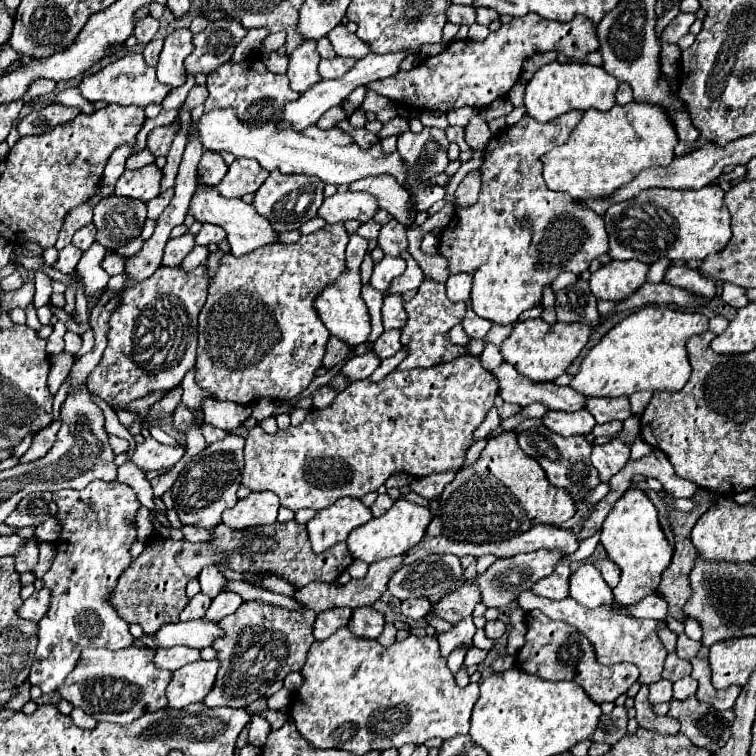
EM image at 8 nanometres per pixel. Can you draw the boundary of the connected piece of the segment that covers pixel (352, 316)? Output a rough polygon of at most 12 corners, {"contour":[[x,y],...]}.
{"contour":[[350,235],[346,273],[314,301],[326,329],[350,347],[370,335],[360,297],[368,241]]}

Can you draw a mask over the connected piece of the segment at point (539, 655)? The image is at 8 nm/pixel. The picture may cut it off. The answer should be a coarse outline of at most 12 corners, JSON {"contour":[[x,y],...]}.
{"contour":[[526,613],[516,665],[576,681],[616,701],[638,681],[632,663],[600,665],[576,627]]}

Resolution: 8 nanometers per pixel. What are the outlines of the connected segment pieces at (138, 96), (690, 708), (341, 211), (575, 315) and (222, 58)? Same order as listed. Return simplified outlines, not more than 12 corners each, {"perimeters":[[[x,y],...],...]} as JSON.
{"perimeters":[[[126,53],[84,77],[88,101],[146,107],[168,85],[140,53]],[[672,699],[670,717],[712,753],[730,739],[734,711]],[[346,191],[326,197],[326,223],[366,223],[380,205],[374,195]],[[578,279],[556,293],[558,321],[598,323],[596,297]],[[212,21],[192,37],[186,71],[210,75],[230,61],[246,29]]]}

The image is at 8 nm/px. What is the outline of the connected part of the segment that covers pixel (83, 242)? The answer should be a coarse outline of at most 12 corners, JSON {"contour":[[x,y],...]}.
{"contour":[[90,223],[74,233],[72,245],[86,251],[94,243],[96,227]]}

